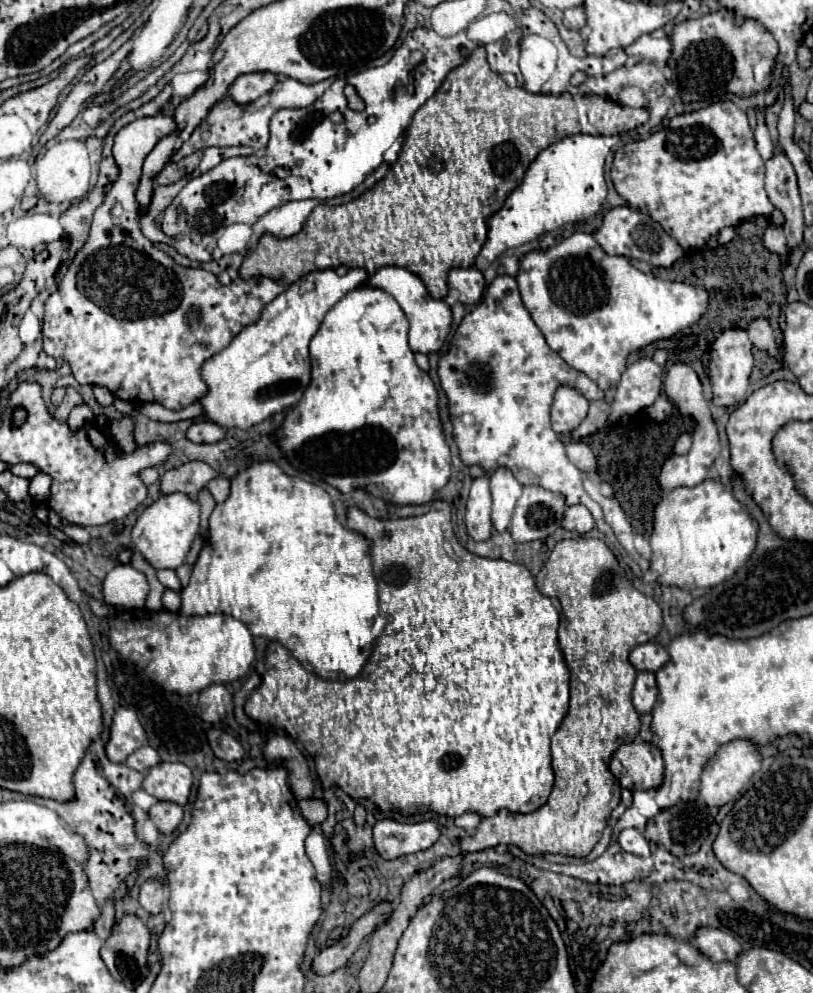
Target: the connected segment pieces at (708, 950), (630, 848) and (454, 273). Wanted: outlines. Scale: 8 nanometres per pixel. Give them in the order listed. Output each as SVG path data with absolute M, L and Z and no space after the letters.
M699 926L691 936L691 946L697 948L703 956L707 956L711 962L735 962L741 954L741 944L727 932L719 928Z
M627 828L619 834L619 844L625 852L631 852L635 856L649 856L649 842L637 828Z
M455 268L449 272L449 286L459 290L463 304L477 304L483 298L485 278L477 268Z

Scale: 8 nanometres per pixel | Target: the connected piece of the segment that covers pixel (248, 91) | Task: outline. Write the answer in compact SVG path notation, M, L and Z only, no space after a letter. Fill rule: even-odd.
M253 72L253 74L241 74L231 86L229 86L229 96L233 102L245 106L259 96L271 92L271 88L277 84L275 74L271 72Z

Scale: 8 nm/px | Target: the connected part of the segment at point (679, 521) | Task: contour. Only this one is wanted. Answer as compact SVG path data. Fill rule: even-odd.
M705 480L693 488L679 486L669 492L655 506L653 534L651 534L651 568L659 572L659 582L665 586L679 586L683 590L713 588L729 580L753 554L757 542L757 522L747 516L735 496L717 480Z

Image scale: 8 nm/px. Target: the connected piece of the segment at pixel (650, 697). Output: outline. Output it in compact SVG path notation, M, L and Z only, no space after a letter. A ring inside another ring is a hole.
M639 672L633 686L633 706L639 714L649 714L657 702L655 674Z

